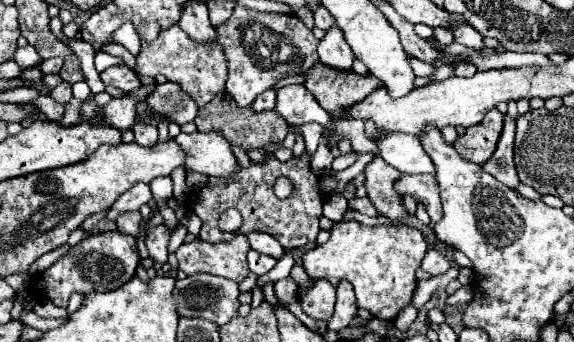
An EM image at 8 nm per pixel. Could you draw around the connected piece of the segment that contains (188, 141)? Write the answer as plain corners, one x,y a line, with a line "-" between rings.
180,132
174,140
178,140
188,154
188,170
224,180
232,180
240,172
240,164
232,154
230,144
226,144
226,140
216,132

